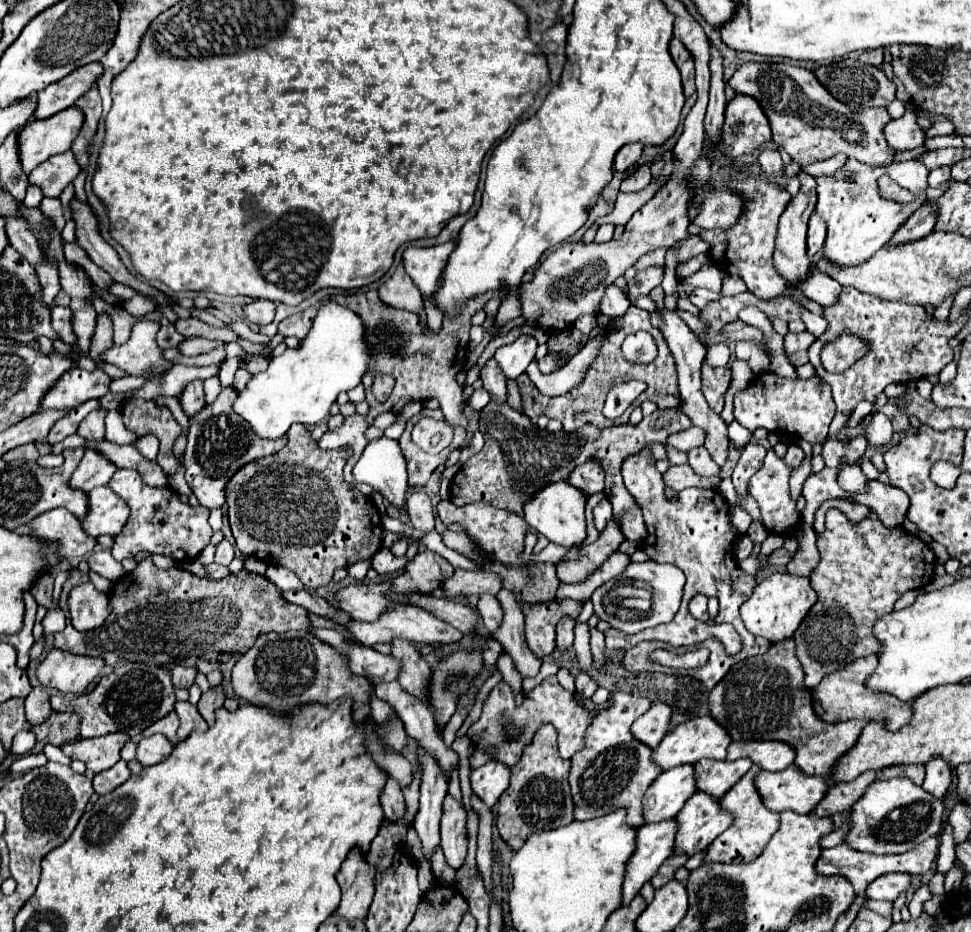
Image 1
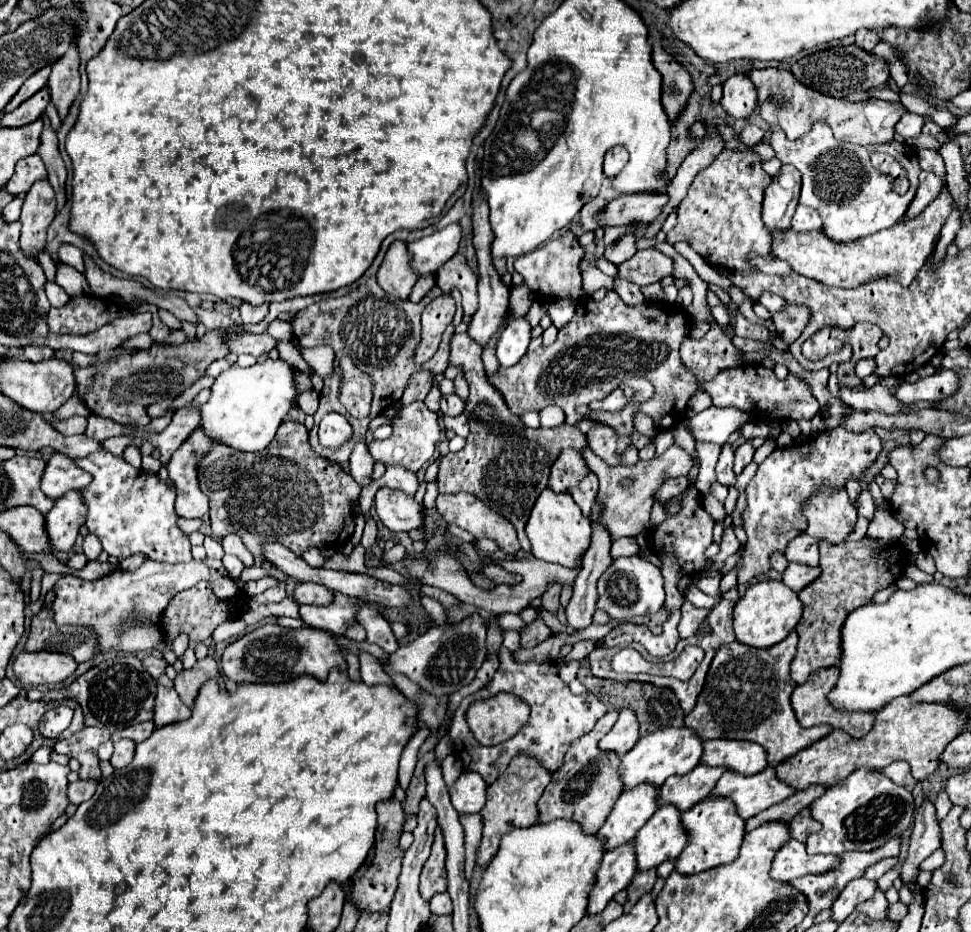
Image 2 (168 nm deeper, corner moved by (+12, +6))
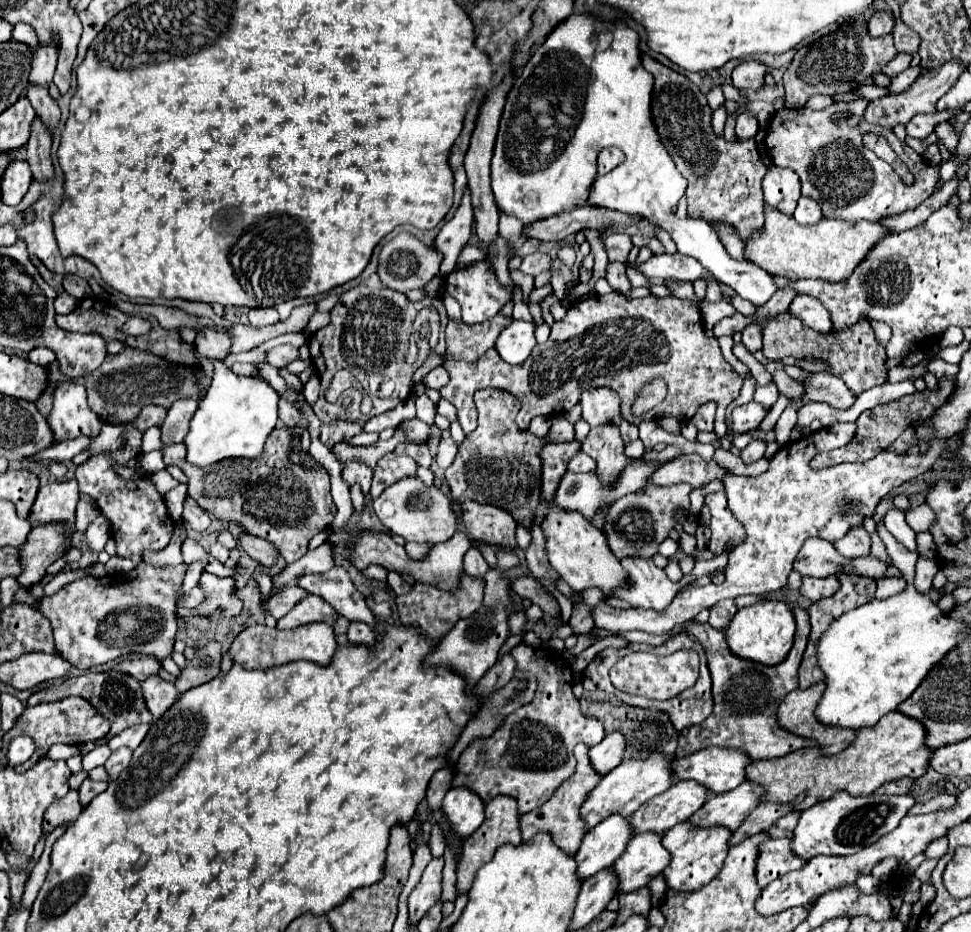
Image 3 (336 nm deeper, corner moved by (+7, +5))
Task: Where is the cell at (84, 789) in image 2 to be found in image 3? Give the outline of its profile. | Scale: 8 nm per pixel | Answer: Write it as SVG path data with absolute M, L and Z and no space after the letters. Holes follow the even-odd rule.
M72 789L66 797L62 797L62 801L56 801L54 805L50 805L50 809L46 811L46 821L44 821L44 833L50 833L54 827L64 825L66 821L74 821L80 813L82 813L82 805L80 805L80 795L76 789Z

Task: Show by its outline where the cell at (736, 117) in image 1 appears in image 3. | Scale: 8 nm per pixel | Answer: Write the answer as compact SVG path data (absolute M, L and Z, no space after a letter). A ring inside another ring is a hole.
M744 61L732 71L732 83L740 91L758 91L764 87L764 63L758 61Z

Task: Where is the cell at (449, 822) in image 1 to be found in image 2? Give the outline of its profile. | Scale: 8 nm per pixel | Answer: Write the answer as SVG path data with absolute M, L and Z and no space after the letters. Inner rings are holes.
M437 828L435 830L435 842L429 860L423 866L421 872L421 882L419 882L419 892L423 900L431 900L435 894L447 890L447 874L445 874L445 844L443 844L443 834Z

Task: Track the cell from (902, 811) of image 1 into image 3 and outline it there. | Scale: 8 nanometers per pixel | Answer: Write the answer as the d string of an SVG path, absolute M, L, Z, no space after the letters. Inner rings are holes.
M836 791L830 799L824 799L800 813L800 821L792 837L794 853L800 853L800 857L806 857L806 859L812 859L816 855L826 855L826 851L808 851L808 849L840 849L828 855L858 853L862 847L872 845L874 841L878 841L878 837L890 833L900 823L900 819L910 811L912 805L914 805L914 799L910 795L872 793L866 797L854 797L848 791Z

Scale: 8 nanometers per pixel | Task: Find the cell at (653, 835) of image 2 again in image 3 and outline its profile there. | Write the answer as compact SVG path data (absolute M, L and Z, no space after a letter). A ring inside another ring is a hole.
M638 833L614 863L618 873L618 893L628 893L644 887L670 865L670 853L662 847L660 833Z

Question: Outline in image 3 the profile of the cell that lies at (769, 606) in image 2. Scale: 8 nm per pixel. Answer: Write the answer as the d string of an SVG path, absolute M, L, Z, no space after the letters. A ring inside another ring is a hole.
M760 599L758 603L744 607L734 615L726 629L726 641L734 655L738 657L758 661L764 665L776 665L792 649L794 631L796 631L794 613L790 613L790 605L786 601Z

